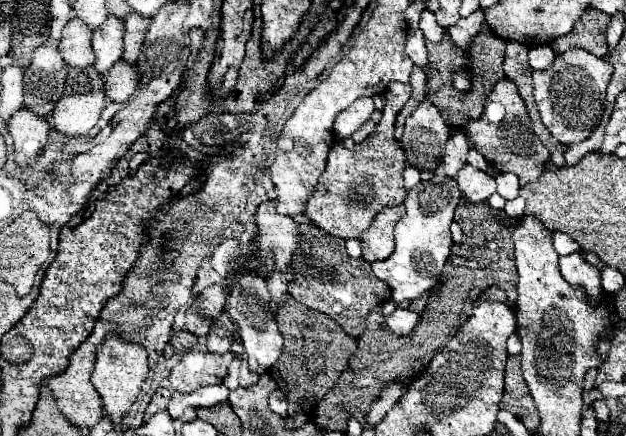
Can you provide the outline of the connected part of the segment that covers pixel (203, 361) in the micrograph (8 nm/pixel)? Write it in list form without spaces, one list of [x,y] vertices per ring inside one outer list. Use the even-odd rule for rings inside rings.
[[[186,353],[172,369],[170,385],[180,393],[192,393],[204,385],[220,385],[234,357],[232,353]]]

